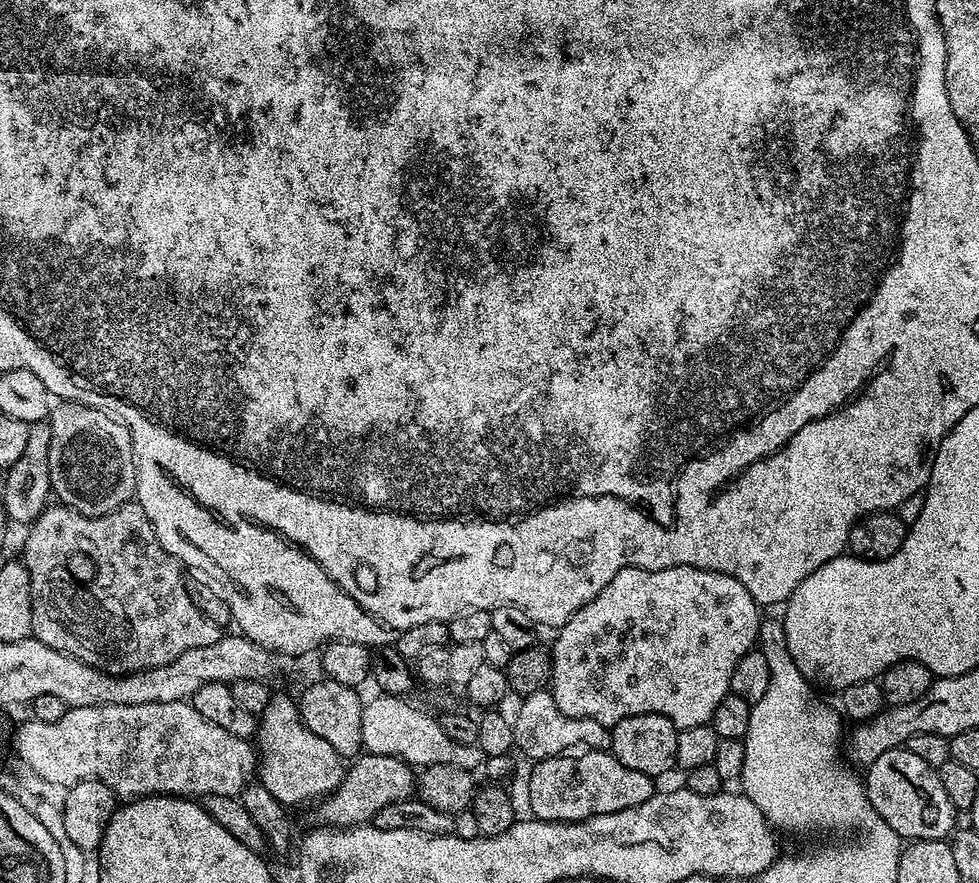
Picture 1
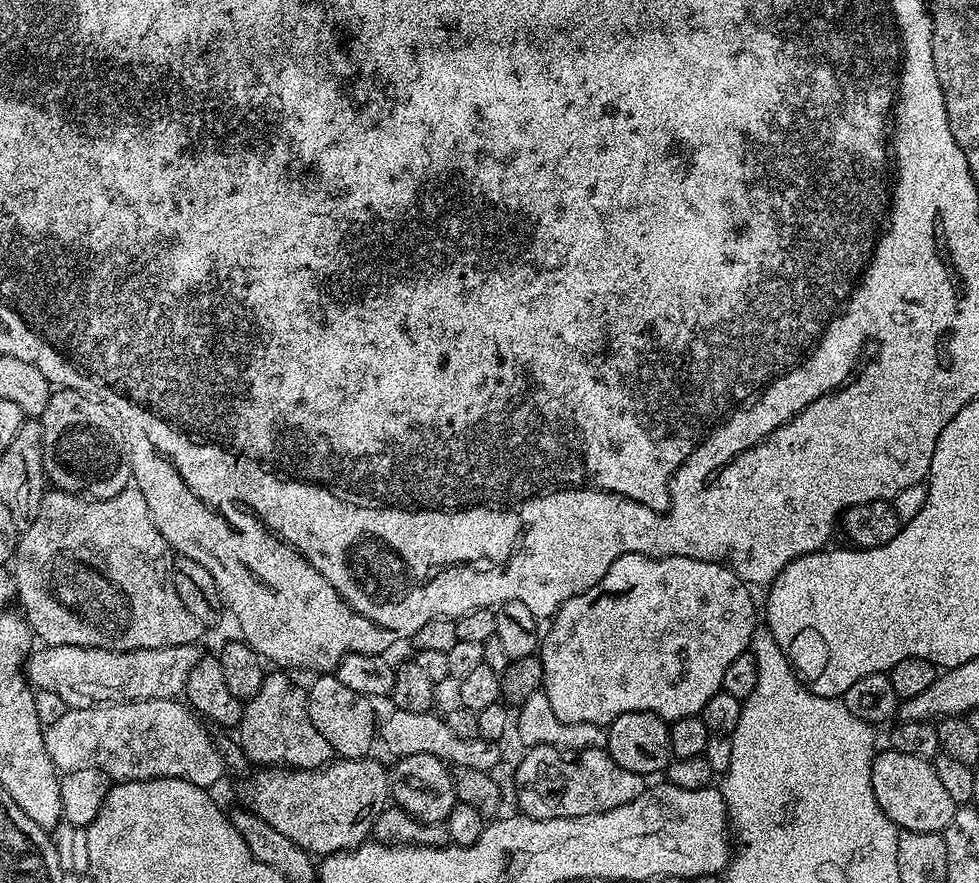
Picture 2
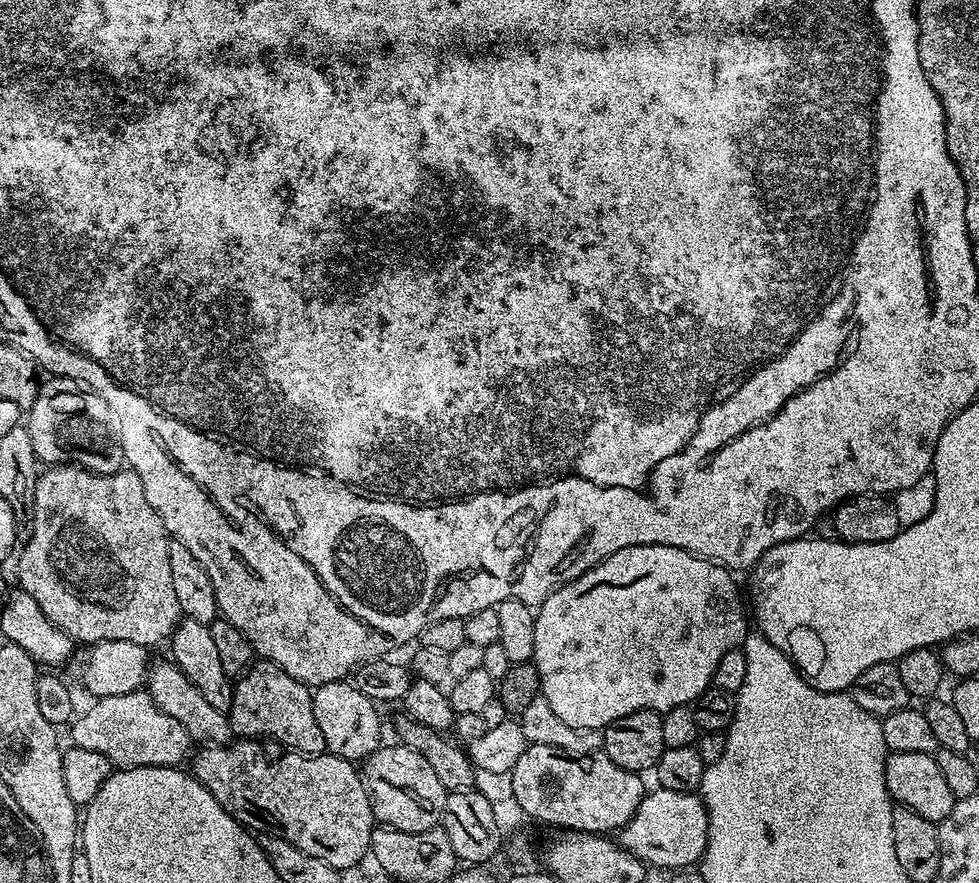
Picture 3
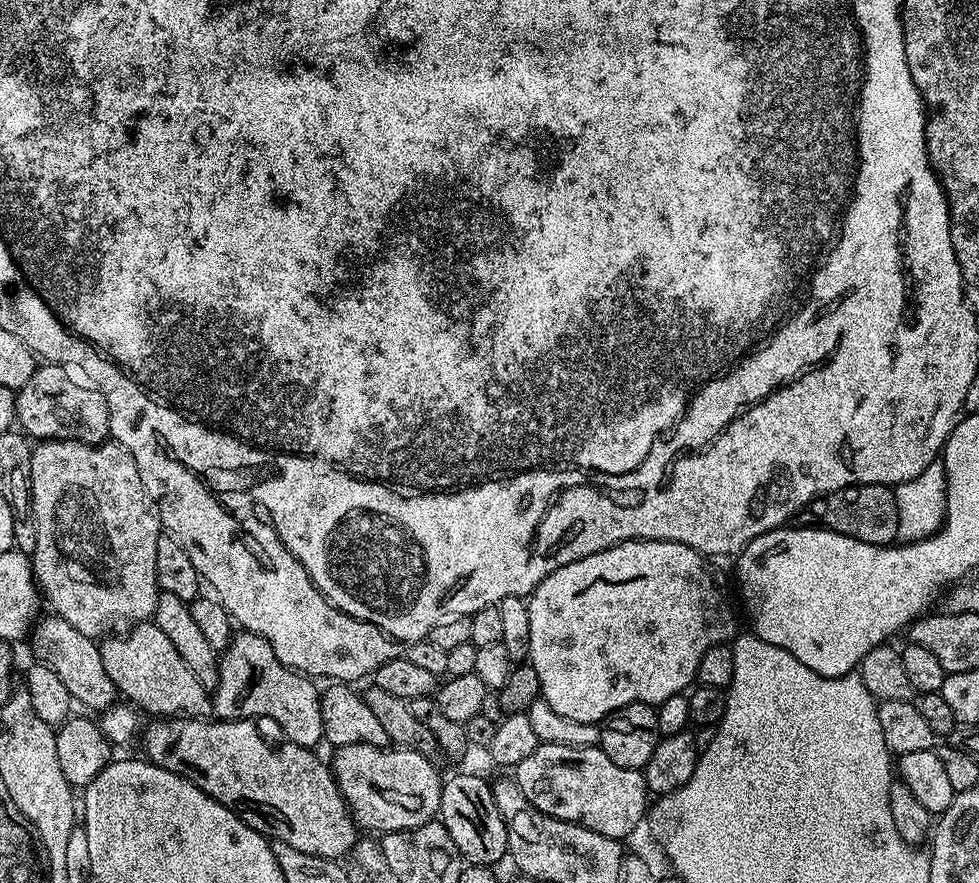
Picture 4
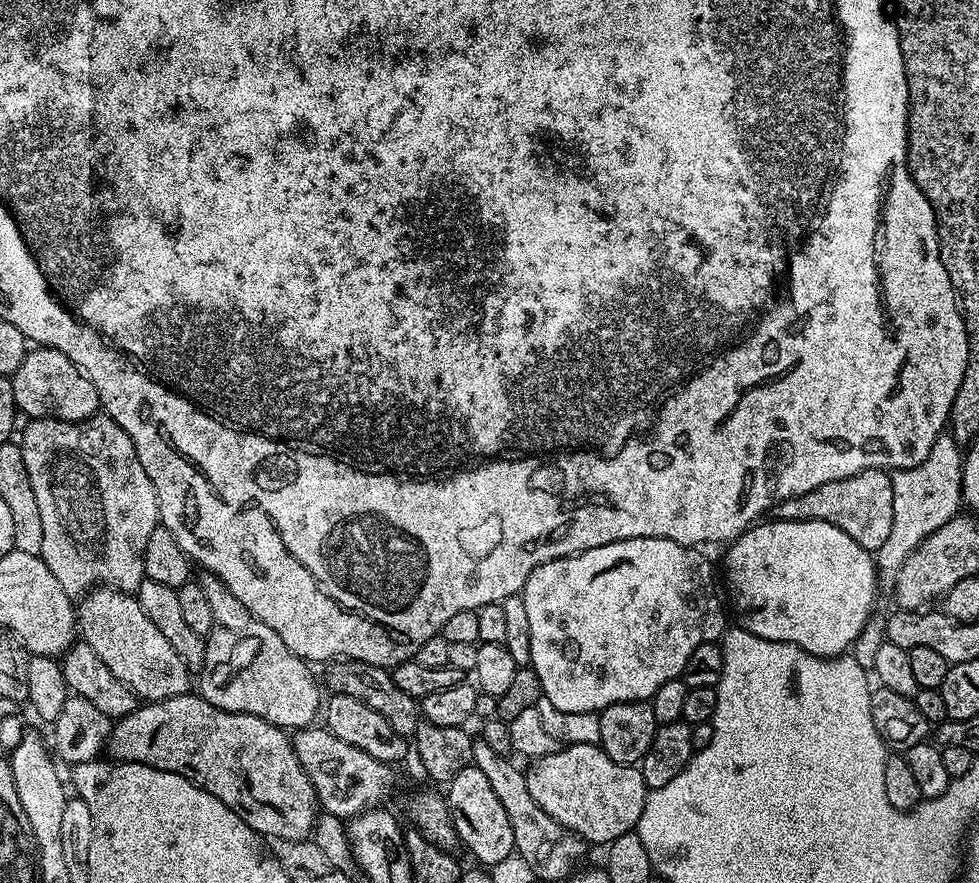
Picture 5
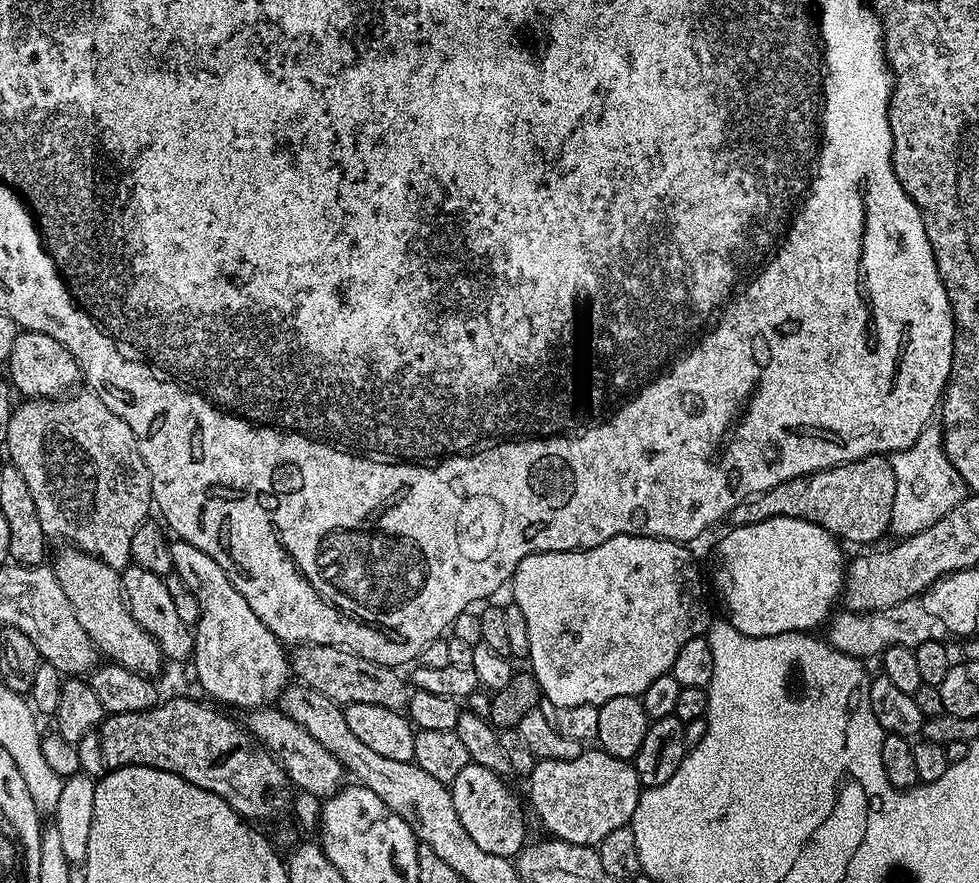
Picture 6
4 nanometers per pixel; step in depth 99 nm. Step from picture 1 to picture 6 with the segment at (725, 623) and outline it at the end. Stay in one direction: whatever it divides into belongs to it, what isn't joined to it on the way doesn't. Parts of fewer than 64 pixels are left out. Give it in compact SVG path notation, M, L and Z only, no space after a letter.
M615 536L606 542L602 542L593 548L581 548L579 552L531 552L526 558L522 558L518 562L516 572L512 575L510 581L510 589L512 588L511 603L518 606L518 610L522 610L522 614L526 618L526 630L530 630L530 650L527 659L532 660L530 671L535 676L543 699L547 701L553 708L558 706L586 706L587 704L595 704L597 706L610 702L610 698L622 698L623 696L643 696L646 686L650 686L650 682L654 682L654 678L662 678L669 675L674 666L674 658L678 658L678 650L682 650L682 646L686 646L686 642L690 642L690 638L695 636L703 636L710 627L710 619L708 620L708 600L704 597L704 580L700 577L700 568L696 565L696 560L687 552L683 543L674 540L658 540L654 536Z

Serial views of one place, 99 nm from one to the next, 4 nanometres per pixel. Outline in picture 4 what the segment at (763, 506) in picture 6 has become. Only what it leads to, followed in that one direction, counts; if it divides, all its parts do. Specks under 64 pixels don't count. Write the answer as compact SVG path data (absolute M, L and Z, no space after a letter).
M855 484L837 492L817 496L810 505L810 512L817 516L823 527L832 532L846 534L858 542L891 545L897 539L898 506L895 491L886 484Z

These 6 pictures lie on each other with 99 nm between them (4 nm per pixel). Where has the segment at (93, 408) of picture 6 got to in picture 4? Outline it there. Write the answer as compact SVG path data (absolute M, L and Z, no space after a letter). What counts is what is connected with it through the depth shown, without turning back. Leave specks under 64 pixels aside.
M41 440L32 449L30 458L30 482L32 483L32 517L36 520L36 541L30 553L32 573L36 575L36 586L55 615L61 616L74 630L93 638L103 637L113 631L111 620L128 620L127 622L148 622L155 617L156 603L160 597L158 578L154 570L154 561L158 558L158 538L162 535L160 514L146 499L142 478L134 458L122 445L115 442L102 444L84 444L81 440Z

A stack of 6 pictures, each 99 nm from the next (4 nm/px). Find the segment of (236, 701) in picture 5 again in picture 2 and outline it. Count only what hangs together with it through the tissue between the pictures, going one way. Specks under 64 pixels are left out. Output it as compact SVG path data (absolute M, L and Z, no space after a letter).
M272 671L265 675L258 694L254 694L244 704L238 729L238 743L243 759L253 760L256 766L319 770L333 759L334 753L330 742L326 742L326 738L318 734L314 722L310 722L308 693L288 677L291 675L287 671Z

